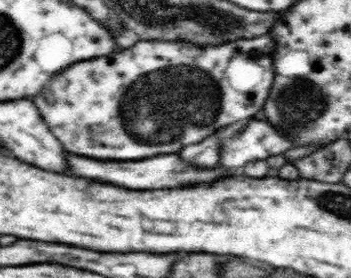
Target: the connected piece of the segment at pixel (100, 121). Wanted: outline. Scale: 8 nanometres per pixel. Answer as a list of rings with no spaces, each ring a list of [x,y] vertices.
[[[271,31],[255,39],[210,47],[198,47],[184,41],[138,41],[130,49],[68,66],[67,70],[48,81],[44,91],[32,96],[31,100],[39,108],[48,127],[52,127],[56,139],[60,139],[64,149],[70,153],[120,161],[176,153],[236,121],[252,119],[263,109],[275,76],[272,63],[275,45]]]

